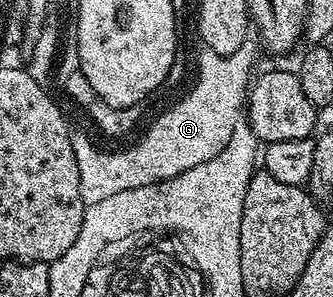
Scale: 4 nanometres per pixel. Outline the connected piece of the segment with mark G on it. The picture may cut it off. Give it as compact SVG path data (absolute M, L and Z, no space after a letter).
M248 40L231 54L202 52L198 58L198 83L171 110L164 111L147 128L146 135L123 154L105 154L90 143L88 135L71 133L76 164L80 168L80 196L86 205L116 196L116 192L128 192L128 188L144 188L144 184L180 176L180 172L188 172L196 164L208 164L212 156L220 156L232 140L232 128L243 117L248 102L250 73L254 70L253 45Z

